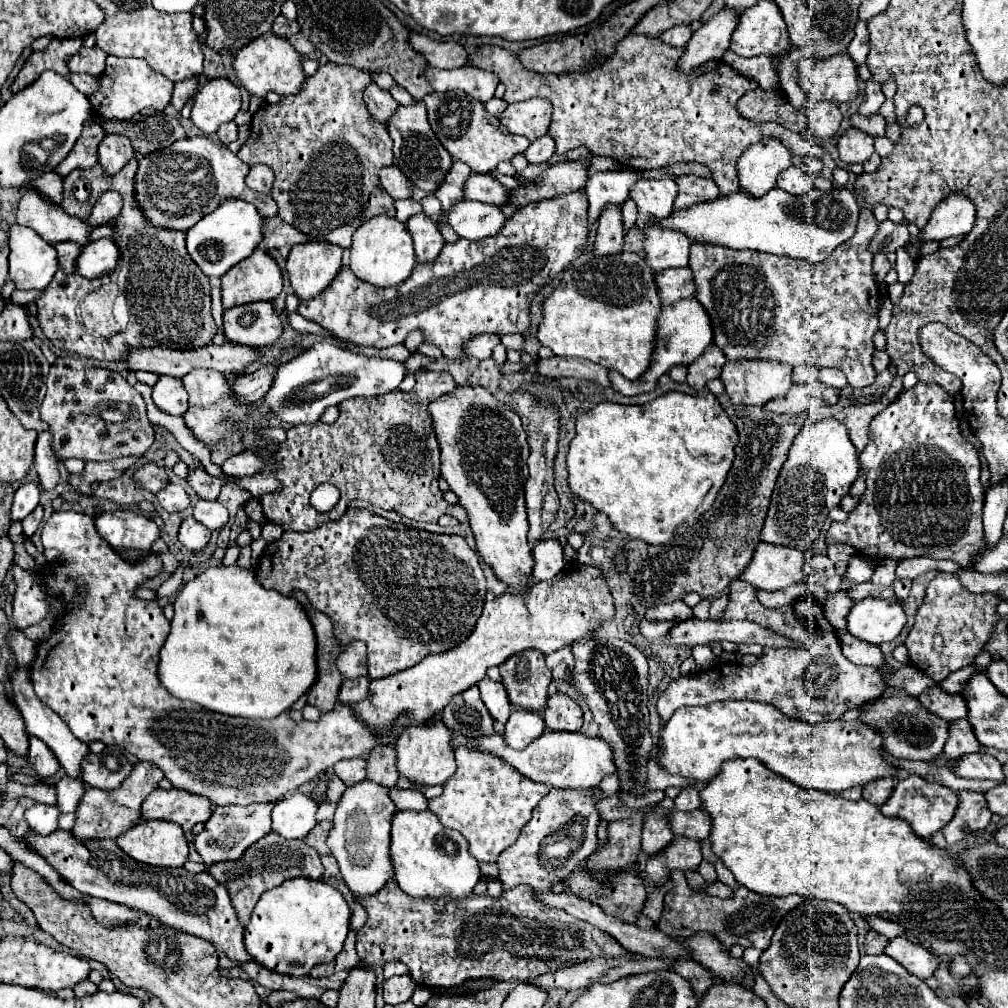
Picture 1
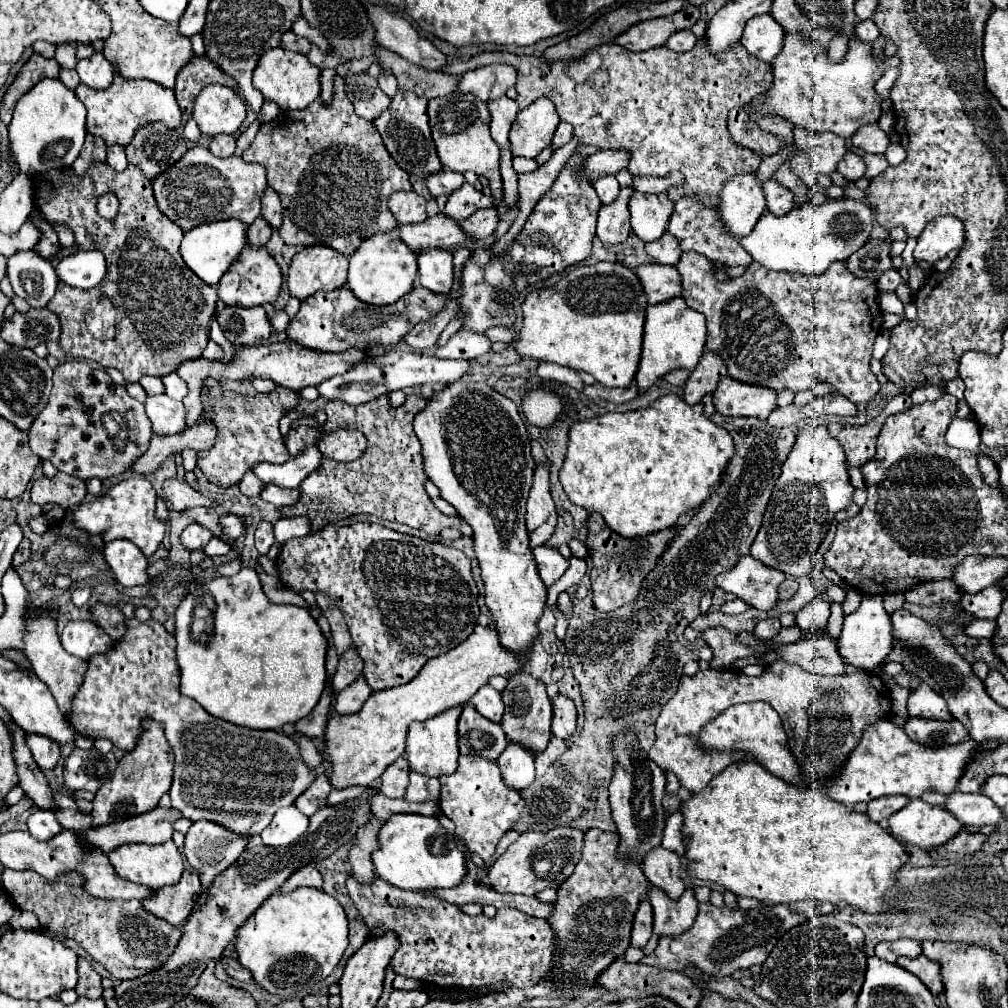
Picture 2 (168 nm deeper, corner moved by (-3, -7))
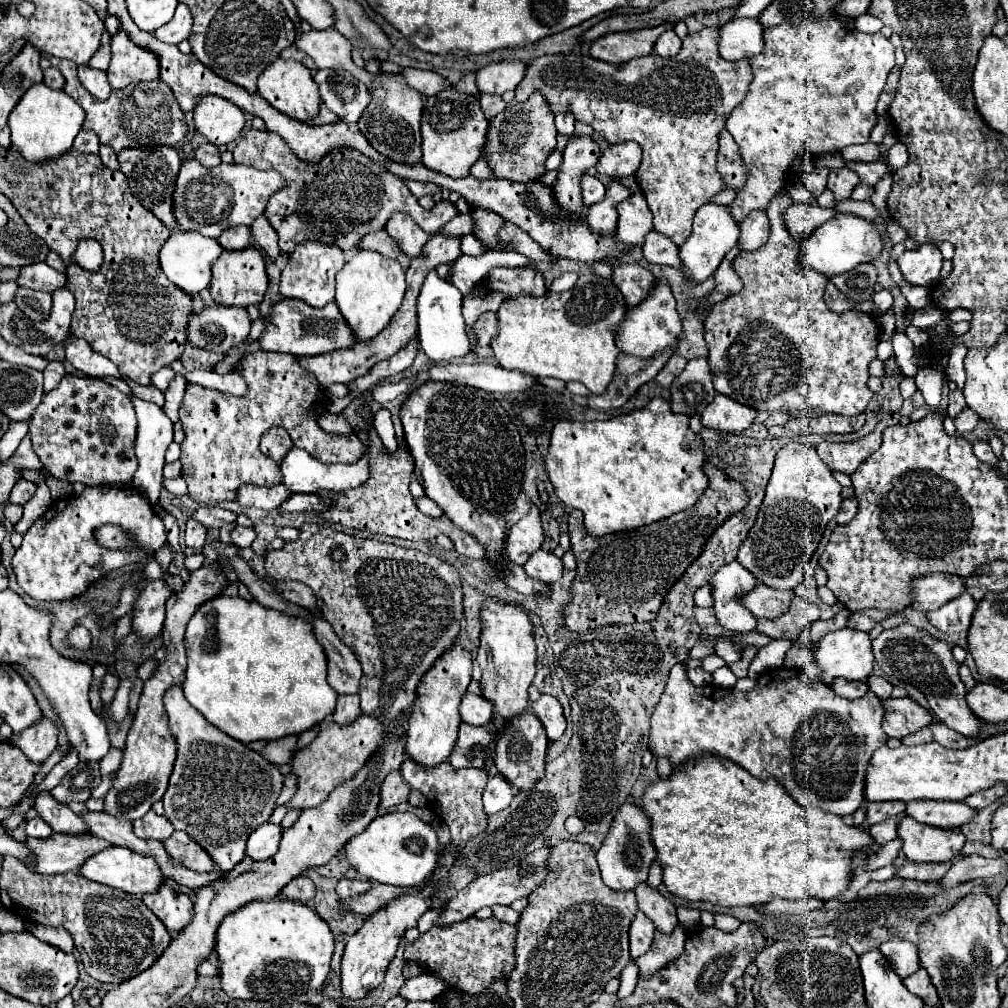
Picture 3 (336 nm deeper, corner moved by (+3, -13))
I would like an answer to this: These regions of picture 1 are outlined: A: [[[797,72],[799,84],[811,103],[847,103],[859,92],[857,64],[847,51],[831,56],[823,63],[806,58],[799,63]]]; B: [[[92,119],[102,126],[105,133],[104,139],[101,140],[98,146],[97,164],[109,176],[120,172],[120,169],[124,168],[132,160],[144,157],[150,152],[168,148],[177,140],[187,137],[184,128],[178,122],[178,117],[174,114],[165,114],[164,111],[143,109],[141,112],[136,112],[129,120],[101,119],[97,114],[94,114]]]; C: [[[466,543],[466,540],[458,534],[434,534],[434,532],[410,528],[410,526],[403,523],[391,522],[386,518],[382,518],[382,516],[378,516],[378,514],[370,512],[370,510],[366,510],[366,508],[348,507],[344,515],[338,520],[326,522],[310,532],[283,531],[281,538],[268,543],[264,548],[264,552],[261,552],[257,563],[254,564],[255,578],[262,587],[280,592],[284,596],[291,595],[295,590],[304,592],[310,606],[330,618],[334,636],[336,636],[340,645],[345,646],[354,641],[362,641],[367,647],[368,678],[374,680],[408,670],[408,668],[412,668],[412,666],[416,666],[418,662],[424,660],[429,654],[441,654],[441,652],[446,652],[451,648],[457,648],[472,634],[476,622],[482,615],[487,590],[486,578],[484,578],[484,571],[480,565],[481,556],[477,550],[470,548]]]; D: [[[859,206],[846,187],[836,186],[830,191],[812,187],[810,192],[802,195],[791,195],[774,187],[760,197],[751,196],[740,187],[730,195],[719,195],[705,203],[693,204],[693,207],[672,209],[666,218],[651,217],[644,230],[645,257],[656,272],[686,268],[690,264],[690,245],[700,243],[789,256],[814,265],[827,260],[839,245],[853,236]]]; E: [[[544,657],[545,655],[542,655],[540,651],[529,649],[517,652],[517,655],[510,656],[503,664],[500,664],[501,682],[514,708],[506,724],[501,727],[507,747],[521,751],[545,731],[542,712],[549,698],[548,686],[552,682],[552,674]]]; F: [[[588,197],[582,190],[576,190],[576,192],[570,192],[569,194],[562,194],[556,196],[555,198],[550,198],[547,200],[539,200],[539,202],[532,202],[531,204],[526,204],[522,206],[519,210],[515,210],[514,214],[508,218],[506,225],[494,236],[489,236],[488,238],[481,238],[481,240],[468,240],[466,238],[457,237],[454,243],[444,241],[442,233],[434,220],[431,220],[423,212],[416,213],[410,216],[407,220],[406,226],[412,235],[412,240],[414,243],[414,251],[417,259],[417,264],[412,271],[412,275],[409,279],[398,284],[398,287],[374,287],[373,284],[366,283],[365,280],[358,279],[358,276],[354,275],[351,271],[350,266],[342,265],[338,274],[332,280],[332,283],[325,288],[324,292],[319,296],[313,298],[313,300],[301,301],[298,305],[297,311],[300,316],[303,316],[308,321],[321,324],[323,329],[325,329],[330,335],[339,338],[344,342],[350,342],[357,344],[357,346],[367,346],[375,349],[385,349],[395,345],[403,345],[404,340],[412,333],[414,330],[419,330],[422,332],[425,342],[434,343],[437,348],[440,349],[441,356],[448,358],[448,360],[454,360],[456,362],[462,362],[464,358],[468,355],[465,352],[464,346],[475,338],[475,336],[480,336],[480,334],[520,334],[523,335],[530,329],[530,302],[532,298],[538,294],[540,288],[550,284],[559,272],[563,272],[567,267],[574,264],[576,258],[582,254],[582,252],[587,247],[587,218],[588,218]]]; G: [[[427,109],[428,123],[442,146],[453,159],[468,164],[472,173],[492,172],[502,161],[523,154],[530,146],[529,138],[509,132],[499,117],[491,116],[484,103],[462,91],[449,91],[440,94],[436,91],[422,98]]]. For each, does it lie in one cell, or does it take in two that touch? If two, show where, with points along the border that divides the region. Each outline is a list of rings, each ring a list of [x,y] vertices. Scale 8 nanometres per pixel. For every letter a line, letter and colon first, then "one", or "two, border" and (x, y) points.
A: one
B: two, border (105, 134), (120, 133), (125, 135), (130, 140), (138, 157)
C: one
D: two, border (647, 227), (655, 226), (675, 229), (684, 233), (693, 242)
E: two, border (514, 708), (539, 710), (541, 712)
F: two, border (444, 241), (435, 258), (430, 262), (417, 263)
G: one

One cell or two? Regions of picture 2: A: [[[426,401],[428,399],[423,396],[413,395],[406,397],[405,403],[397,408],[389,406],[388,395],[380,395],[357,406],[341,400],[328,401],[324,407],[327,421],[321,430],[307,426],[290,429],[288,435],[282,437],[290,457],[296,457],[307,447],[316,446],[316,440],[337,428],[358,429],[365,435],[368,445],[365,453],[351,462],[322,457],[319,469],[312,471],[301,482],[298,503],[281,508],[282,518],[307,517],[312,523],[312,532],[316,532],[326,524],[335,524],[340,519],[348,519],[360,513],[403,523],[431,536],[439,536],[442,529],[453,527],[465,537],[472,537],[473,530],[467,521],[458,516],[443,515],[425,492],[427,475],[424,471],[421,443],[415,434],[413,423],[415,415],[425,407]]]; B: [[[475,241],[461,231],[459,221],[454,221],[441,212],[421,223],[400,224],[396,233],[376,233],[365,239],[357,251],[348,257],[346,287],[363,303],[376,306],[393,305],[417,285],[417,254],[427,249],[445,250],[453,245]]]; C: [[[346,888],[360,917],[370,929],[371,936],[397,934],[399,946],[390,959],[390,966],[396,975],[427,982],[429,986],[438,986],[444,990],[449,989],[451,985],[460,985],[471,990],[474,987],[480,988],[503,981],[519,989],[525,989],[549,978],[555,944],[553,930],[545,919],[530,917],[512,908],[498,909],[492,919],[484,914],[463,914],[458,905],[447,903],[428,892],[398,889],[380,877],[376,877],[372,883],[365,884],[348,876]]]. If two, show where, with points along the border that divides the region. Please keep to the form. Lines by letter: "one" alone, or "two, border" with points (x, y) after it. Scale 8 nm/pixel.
A: one
B: two, border (396, 232), (405, 243), (416, 254)
C: one

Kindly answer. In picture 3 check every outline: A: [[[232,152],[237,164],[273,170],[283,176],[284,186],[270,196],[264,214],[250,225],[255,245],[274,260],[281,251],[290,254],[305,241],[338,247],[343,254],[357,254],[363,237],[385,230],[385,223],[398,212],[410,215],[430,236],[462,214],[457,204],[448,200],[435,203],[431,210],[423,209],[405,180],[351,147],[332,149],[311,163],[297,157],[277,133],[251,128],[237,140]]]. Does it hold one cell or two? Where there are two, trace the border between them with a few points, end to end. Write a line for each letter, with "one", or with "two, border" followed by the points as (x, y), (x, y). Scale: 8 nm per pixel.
A: two, border (264, 213), (264, 216), (276, 233), (277, 244), (281, 250)

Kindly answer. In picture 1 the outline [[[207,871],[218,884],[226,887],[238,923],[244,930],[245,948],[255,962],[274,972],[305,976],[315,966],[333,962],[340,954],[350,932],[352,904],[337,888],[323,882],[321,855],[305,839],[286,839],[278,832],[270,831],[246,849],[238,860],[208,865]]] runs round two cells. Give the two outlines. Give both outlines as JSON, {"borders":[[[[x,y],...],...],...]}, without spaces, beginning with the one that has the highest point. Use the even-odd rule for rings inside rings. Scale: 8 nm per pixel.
{"borders":[[[[270,831],[254,842],[250,849],[246,849],[238,860],[226,860],[208,865],[207,871],[218,884],[226,887],[238,923],[241,927],[245,927],[250,921],[256,902],[264,891],[280,886],[282,882],[292,878],[322,879],[324,866],[321,855],[308,845],[305,839],[286,839],[284,836],[279,836],[278,832]]],[[[292,878],[274,888],[264,891],[256,902],[250,921],[243,927],[245,948],[255,962],[265,968],[292,976],[305,976],[315,966],[333,962],[340,954],[350,932],[352,904],[337,888],[323,882],[323,879]]]]}

